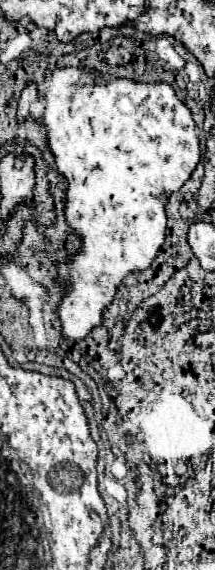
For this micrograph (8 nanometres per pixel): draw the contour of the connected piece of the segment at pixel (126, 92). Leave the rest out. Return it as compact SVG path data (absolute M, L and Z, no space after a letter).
M87 67L47 69L41 83L27 83L23 87L17 107L17 123L33 119L29 107L35 101L45 105L43 115L35 121L41 121L45 127L57 171L67 179L65 221L69 235L81 239L81 249L77 253L55 261L55 283L65 291L55 313L61 321L61 337L81 341L89 331L103 325L103 313L113 303L115 293L127 275L145 271L161 251L167 229L165 205L171 193L181 189L199 163L199 139L189 109L177 99L169 83L141 83L97 73Z

